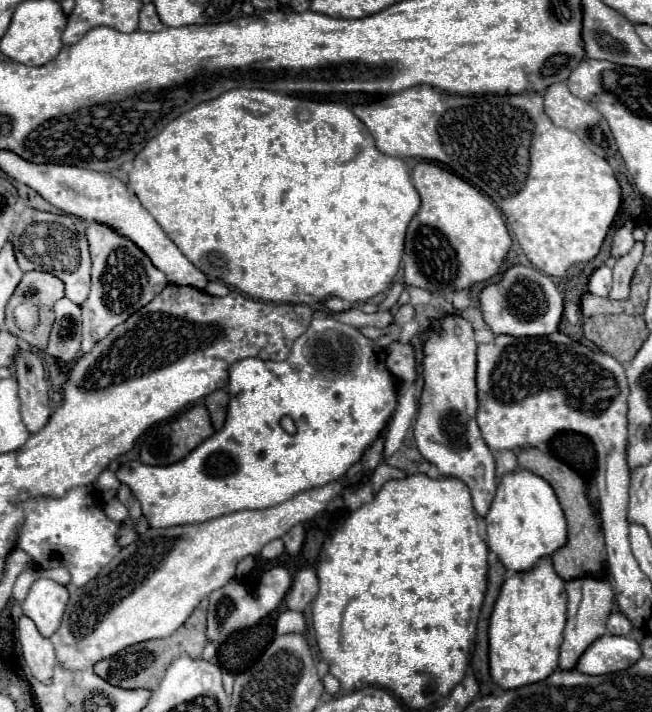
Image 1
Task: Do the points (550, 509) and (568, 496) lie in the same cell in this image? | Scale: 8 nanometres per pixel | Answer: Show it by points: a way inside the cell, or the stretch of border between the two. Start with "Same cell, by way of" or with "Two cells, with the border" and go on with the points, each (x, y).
Two cells, with the border (533, 473), (536, 476), (542, 477), (551, 485), (563, 508), (567, 522), (568, 539), (567, 544), (561, 548)

